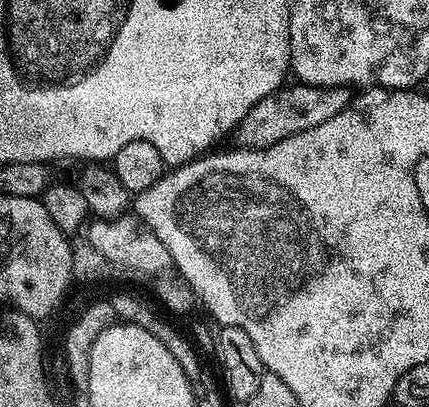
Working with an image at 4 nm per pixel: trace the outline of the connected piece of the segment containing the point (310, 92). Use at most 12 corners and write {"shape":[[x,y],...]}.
{"shape":[[294,82],[238,124],[243,149],[267,148],[336,118],[348,88]]}

